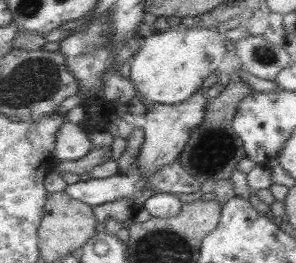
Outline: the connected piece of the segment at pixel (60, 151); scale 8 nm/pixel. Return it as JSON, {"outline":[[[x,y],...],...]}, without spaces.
{"outline":[[[67,122],[57,132],[57,146],[53,157],[58,162],[67,159],[79,160],[93,149],[89,132],[80,123]]]}

